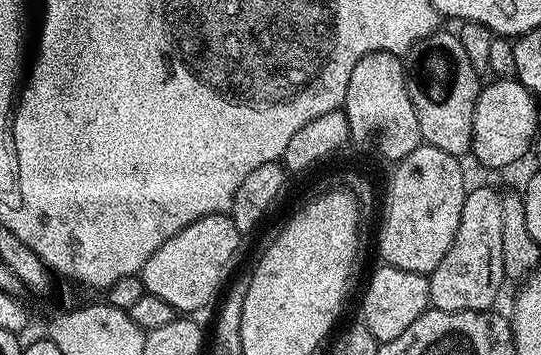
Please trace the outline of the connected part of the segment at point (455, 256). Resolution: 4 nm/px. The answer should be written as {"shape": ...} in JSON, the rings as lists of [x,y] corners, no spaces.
{"shape":[[[472,186],[467,192],[461,221],[457,225],[457,233],[453,237],[453,245],[449,245],[449,253],[441,257],[441,265],[433,269],[429,276],[431,284],[430,306],[436,311],[485,311],[494,308],[495,298],[499,290],[505,286],[503,266],[501,265],[501,213],[503,212],[503,195],[491,187]]]}

